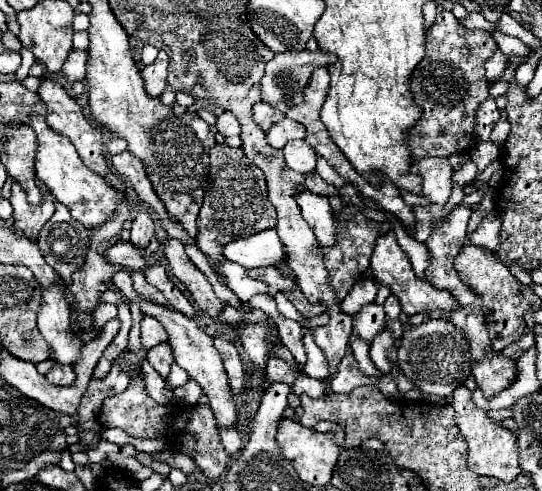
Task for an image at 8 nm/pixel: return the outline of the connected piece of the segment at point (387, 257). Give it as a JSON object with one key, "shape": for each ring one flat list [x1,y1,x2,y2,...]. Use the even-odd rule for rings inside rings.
{"shape":[[389,231,385,235,381,235,377,239,377,245,375,245,375,251,373,251,373,257,371,257,371,269,375,273,375,279,383,285,389,285,393,295,399,299,401,303,401,309,405,315,417,315,417,313,429,313,429,311,453,311,457,309,457,301,447,293,447,291,441,291,441,289,435,289,433,285,429,285,427,281,423,279,417,279,415,273,413,273,413,267,409,263,409,257,407,253,399,247,397,239,395,239,395,233]]}

